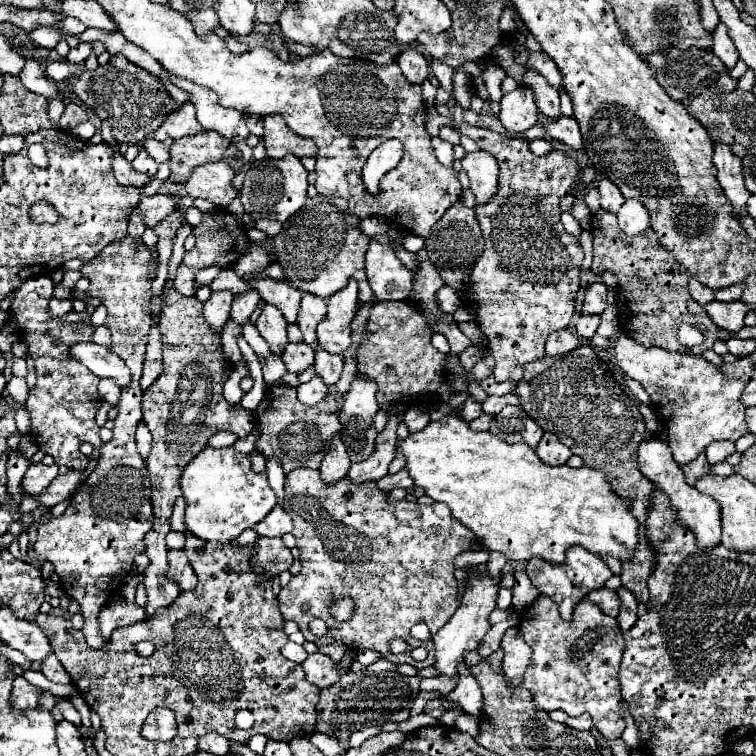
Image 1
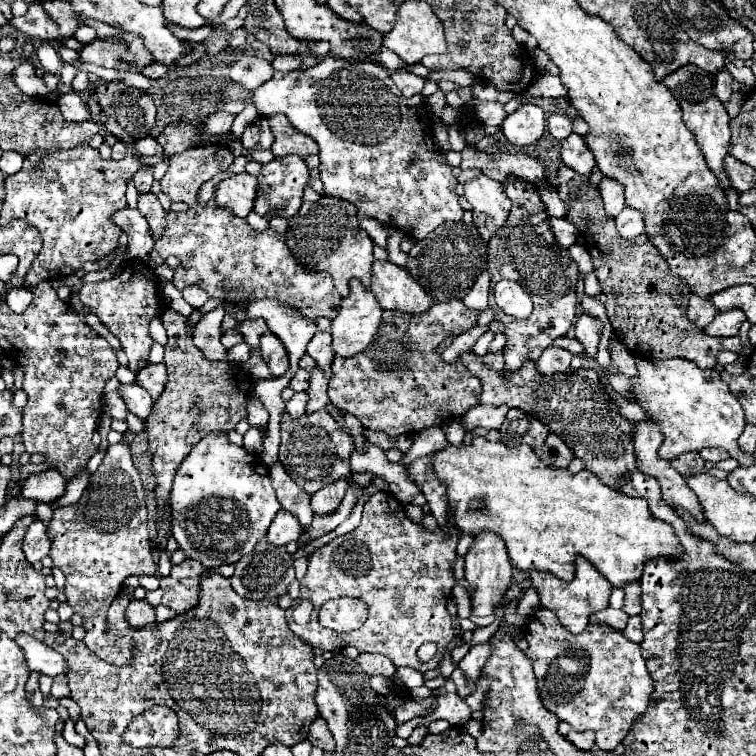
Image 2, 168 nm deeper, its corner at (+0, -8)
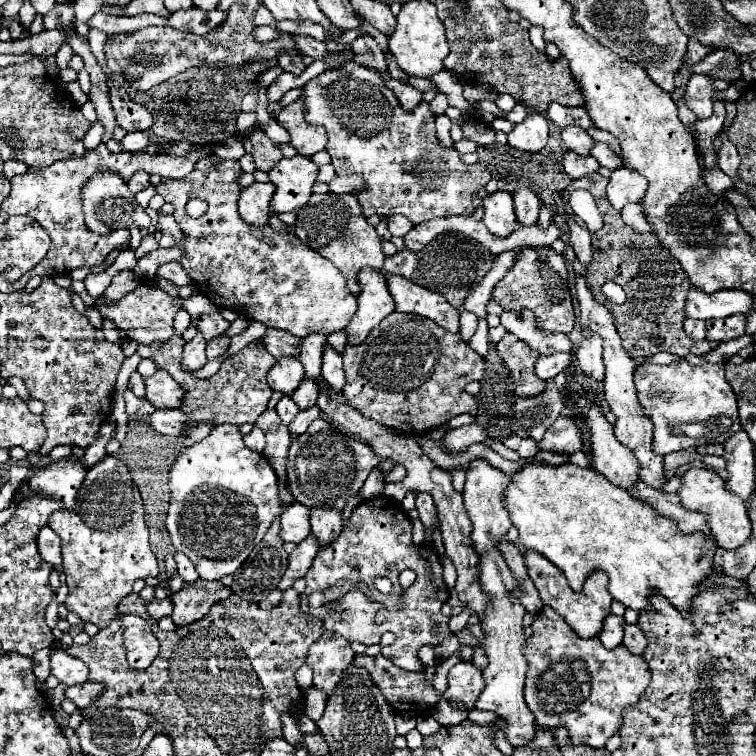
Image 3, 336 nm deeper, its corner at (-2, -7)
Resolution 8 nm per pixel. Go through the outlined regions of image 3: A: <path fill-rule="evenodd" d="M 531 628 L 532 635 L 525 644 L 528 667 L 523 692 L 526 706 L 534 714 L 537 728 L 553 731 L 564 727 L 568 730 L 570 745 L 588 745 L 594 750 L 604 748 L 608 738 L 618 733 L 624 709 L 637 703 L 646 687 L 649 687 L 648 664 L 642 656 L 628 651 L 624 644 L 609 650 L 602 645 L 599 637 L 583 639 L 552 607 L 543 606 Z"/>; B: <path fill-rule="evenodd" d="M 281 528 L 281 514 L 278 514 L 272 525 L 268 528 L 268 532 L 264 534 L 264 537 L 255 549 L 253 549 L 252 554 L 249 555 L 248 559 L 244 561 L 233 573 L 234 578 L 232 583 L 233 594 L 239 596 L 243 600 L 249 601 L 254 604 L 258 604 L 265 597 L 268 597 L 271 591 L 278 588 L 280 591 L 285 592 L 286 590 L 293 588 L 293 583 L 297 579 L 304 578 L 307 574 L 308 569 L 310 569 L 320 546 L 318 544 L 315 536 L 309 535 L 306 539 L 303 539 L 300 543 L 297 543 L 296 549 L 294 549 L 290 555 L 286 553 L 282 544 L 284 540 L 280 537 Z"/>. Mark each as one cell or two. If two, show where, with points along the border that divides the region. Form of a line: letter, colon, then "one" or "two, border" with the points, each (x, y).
A: one
B: two, border (289, 555), (286, 568), (276, 585), (277, 587)

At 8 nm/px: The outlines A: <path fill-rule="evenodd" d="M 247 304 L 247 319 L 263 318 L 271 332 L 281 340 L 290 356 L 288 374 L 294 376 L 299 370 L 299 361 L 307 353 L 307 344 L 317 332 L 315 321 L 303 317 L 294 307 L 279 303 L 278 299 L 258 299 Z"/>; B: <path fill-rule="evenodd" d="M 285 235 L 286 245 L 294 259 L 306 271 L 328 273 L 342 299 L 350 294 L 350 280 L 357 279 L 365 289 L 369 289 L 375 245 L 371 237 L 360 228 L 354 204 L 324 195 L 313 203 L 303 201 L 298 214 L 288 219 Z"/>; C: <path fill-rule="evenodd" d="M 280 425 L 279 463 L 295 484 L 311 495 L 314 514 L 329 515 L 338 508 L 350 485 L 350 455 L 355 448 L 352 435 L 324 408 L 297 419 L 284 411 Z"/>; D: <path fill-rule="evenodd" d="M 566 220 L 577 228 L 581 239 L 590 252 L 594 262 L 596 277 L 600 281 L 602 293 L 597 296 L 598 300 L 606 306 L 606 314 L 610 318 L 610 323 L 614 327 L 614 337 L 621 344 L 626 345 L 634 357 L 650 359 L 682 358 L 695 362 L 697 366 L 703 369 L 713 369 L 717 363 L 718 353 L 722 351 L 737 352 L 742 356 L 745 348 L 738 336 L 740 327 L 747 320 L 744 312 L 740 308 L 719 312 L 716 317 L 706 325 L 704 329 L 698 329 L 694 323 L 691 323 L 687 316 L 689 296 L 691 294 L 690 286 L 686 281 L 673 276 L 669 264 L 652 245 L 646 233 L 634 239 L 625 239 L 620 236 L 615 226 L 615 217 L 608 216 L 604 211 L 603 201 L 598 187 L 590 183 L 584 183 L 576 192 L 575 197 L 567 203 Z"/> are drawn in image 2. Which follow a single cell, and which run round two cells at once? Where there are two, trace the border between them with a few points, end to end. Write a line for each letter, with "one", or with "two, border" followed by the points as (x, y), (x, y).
A: one
B: one
C: two, border (347, 478), (345, 476), (333, 480), (311, 495)
D: two, border (704, 329), (709, 335), (737, 335)

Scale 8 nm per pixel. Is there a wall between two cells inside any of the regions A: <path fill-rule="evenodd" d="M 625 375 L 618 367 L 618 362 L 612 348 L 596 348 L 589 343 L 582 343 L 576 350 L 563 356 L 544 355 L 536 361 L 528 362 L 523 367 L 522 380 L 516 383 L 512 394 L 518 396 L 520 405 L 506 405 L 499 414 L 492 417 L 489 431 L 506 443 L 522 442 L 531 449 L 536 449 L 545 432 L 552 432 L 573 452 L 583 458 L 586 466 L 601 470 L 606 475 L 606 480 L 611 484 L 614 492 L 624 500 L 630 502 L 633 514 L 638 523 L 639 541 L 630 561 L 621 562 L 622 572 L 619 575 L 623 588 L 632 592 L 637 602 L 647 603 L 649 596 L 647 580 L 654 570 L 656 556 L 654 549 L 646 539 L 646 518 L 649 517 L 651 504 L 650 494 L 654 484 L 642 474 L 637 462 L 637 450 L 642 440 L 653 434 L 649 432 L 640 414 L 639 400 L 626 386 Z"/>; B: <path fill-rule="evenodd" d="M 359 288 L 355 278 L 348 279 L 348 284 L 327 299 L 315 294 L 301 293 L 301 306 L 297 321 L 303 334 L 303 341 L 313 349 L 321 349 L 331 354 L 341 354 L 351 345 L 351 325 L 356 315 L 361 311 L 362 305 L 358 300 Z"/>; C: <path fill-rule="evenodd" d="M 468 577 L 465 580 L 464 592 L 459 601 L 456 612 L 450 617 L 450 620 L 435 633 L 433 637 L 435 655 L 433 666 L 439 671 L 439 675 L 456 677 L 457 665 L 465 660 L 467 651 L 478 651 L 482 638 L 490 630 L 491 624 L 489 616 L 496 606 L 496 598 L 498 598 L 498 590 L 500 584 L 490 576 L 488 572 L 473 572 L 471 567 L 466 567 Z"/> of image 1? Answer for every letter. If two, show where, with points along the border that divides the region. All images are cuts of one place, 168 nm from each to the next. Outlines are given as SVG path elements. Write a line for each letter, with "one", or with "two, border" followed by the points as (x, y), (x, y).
A: two, border (519, 406), (532, 418), (545, 430)
B: two, border (325, 299), (325, 316), (315, 328), (317, 346), (319, 348)
C: one

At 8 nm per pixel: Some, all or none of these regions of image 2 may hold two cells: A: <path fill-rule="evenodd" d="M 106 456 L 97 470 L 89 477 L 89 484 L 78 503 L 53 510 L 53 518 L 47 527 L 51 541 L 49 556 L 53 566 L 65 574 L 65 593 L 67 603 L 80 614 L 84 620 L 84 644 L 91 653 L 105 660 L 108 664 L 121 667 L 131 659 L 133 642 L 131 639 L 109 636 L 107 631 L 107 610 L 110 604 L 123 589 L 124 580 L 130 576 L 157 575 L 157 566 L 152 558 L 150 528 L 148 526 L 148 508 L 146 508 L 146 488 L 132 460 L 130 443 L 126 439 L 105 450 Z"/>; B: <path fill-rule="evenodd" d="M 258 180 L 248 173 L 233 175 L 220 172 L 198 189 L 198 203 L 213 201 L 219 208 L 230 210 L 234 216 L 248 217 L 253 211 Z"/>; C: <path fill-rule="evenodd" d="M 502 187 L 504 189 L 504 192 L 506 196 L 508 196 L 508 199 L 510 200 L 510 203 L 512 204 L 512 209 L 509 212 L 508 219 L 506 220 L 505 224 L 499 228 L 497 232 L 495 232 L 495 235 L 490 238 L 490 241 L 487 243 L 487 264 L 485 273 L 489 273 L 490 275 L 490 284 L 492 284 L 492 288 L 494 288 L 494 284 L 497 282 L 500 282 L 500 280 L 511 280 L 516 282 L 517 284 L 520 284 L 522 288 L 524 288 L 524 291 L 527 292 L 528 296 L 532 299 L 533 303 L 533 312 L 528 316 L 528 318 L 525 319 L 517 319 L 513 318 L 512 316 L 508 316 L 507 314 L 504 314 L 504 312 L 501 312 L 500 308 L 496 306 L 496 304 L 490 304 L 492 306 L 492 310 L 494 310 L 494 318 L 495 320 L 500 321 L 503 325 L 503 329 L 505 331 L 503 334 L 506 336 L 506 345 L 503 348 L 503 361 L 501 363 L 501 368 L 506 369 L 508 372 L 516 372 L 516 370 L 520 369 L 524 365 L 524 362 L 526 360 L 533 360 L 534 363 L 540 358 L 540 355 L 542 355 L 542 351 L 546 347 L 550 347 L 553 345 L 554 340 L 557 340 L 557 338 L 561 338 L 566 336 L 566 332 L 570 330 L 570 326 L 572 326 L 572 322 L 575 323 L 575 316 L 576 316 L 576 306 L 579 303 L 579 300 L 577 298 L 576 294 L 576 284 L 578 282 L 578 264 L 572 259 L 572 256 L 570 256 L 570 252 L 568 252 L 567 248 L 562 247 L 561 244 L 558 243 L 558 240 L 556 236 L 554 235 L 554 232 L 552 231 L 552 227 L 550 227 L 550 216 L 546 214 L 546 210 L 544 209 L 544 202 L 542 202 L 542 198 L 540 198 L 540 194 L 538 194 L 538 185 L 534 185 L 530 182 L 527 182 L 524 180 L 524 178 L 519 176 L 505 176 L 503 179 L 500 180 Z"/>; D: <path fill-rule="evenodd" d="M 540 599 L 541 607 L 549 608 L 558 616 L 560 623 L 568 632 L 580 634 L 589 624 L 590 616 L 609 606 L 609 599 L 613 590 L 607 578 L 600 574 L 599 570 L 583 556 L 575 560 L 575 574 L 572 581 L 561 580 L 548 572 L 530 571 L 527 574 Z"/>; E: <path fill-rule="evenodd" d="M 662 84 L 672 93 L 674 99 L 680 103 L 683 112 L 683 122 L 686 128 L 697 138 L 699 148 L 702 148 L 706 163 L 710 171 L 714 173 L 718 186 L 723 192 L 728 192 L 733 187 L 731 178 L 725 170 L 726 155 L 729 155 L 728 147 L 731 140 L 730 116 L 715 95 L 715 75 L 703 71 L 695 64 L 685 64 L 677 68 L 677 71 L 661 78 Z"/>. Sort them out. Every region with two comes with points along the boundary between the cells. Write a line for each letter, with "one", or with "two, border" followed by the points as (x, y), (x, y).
A: one
B: two, border (232, 175), (225, 177), (214, 187), (212, 193), (213, 200)
C: one
D: one
E: two, border (715, 96), (697, 102), (684, 99), (680, 103)

